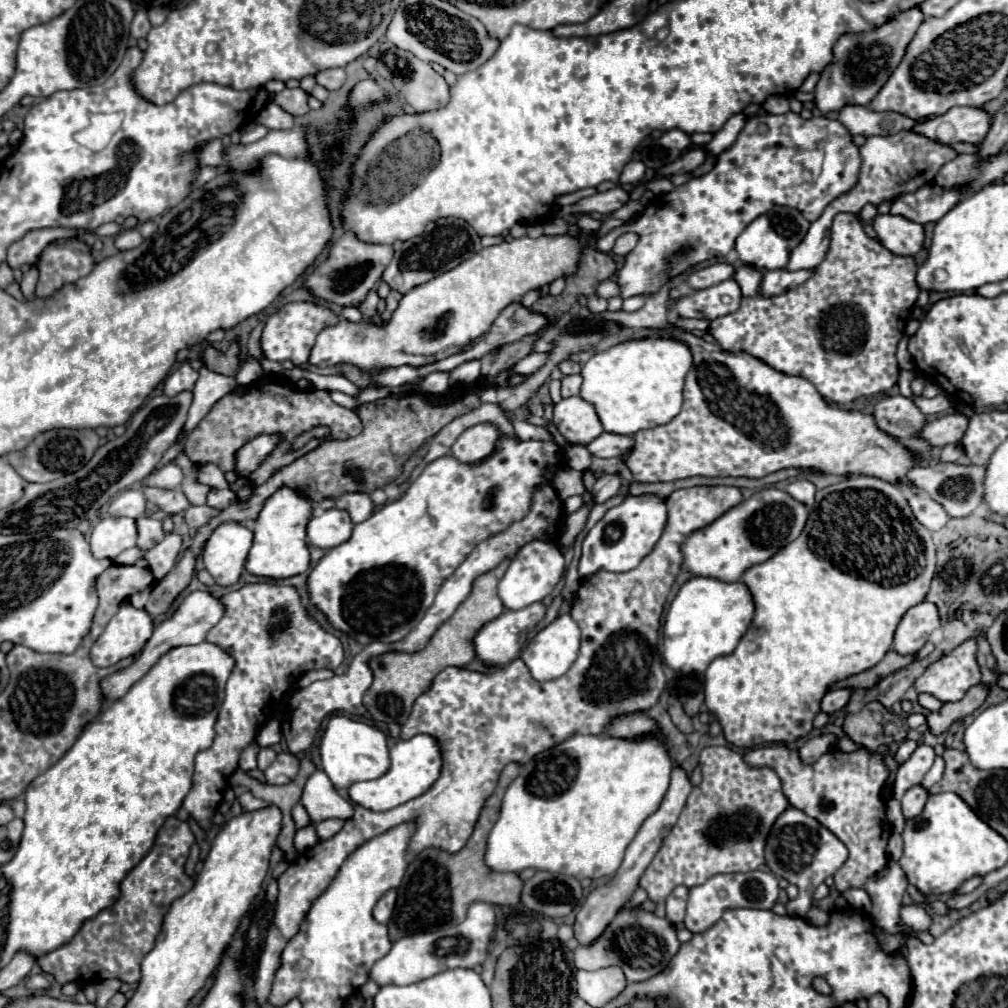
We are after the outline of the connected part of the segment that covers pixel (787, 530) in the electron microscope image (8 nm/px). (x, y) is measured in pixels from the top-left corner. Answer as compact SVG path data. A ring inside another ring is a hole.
M776 487L758 491L750 499L742 501L740 505L728 509L724 515L720 515L708 527L702 527L702 529L694 531L692 535L688 535L686 541L682 543L682 567L686 571L690 571L694 577L712 577L712 579L720 579L726 583L740 581L742 573L748 567L764 563L766 559L776 555L782 547L792 543L802 533L806 517L808 517L808 509L802 507L802 503L798 503L796 499L790 499L790 495L786 495L786 491L780 491Z

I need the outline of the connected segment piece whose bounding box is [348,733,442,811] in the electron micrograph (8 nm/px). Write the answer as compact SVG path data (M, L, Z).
M418 733L412 739L398 741L390 749L388 773L384 773L380 779L374 779L374 781L354 783L348 789L348 793L350 793L350 799L354 803L358 803L366 809L388 811L388 809L394 809L394 807L426 793L436 783L436 779L440 777L440 771L442 771L442 753L440 753L438 739L432 735L426 735L426 733Z

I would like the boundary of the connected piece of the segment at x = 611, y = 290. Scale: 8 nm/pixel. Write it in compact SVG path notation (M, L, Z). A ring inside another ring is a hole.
M606 279L598 285L598 291L596 291L600 297L604 299L610 299L610 297L616 297L618 295L618 285L612 281L612 279Z

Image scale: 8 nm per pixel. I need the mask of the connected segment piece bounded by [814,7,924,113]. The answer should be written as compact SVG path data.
M912 7L908 11L902 11L890 23L878 27L878 31L842 35L842 39L838 39L838 43L834 45L834 63L830 63L830 67L822 71L822 77L814 91L818 109L822 113L828 113L838 111L838 107L844 107L846 103L868 105L870 99L882 89L882 83L886 83L886 79L890 77L890 71L894 71L894 67L902 61L902 55L906 53L906 47L922 21L922 11L918 7Z

